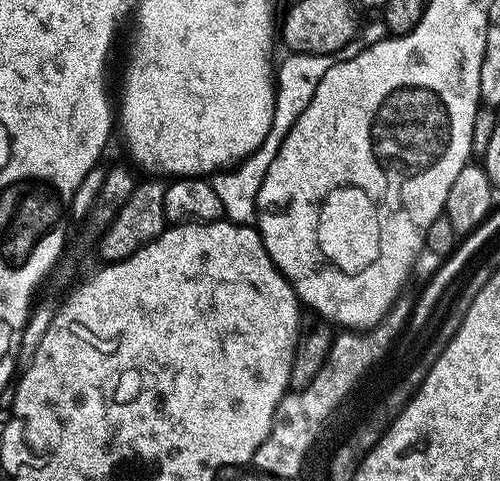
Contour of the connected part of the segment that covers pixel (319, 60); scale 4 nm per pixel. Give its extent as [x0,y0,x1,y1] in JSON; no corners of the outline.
[211,53,334,224]

